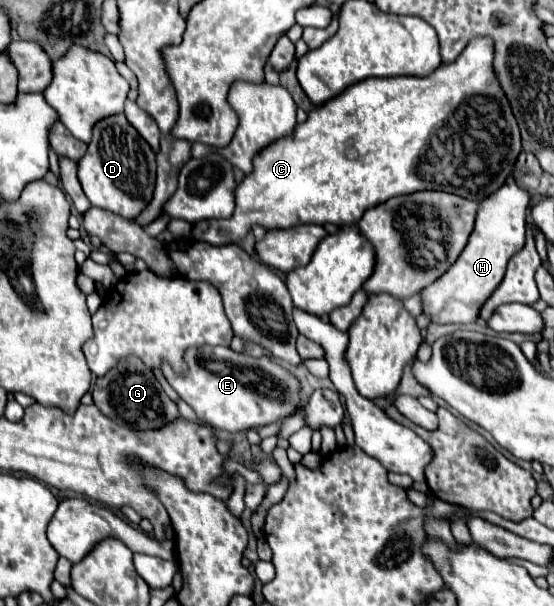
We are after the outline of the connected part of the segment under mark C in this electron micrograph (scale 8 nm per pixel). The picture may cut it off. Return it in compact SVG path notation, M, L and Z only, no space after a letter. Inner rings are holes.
M482 36L482 38L472 38L468 42L468 46L464 48L464 52L452 62L452 64L442 64L438 66L430 76L426 78L416 78L416 76L394 76L394 78L368 78L364 82L358 82L356 86L348 86L348 90L344 90L344 94L338 94L336 98L324 102L324 106L316 106L310 114L308 120L304 124L298 124L294 130L294 136L276 140L274 144L270 144L268 148L264 148L264 152L260 152L254 158L254 172L247 175L235 190L235 209L232 216L228 219L204 220L194 224L194 232L192 238L194 240L202 240L214 246L222 246L222 244L232 244L240 238L246 236L246 232L254 226L254 224L272 230L272 228L288 228L288 226L296 226L296 224L326 224L332 222L336 226L344 226L344 224L356 224L362 214L372 208L378 206L382 202L386 202L388 198L400 196L400 194L412 194L418 190L444 190L444 192L452 192L452 194L460 194L464 198L486 198L490 196L494 190L498 190L506 178L510 176L514 162L518 158L518 154L522 152L520 146L520 128L518 124L514 126L514 114L510 108L510 102L504 94L504 90L500 88L496 74L494 74L494 42L490 36Z

